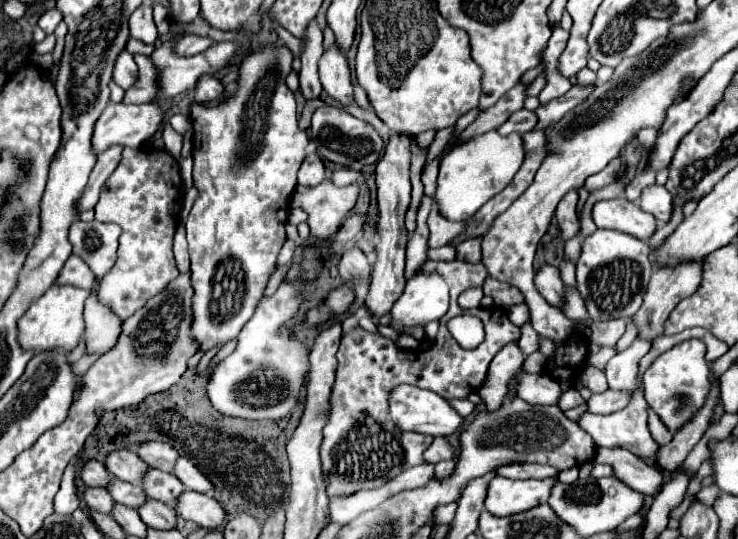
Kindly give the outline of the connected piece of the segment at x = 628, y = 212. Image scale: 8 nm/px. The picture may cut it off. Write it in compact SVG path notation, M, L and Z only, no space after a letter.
M616 197L610 201L596 203L592 217L600 229L624 231L644 241L648 241L658 227L656 219L650 213L644 213L636 203L628 201L626 197Z

